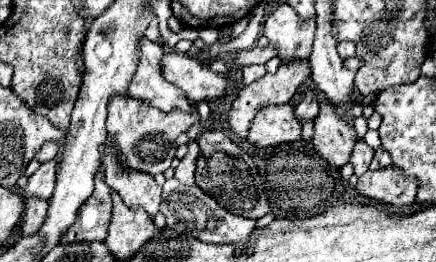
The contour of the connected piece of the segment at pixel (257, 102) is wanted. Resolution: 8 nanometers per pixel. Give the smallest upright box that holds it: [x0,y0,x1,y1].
[229,60,311,138]

